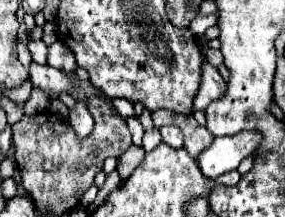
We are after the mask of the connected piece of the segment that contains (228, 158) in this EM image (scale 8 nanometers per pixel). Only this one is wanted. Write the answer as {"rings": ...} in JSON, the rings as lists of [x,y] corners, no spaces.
{"rings":[[[242,131],[232,137],[216,137],[208,149],[196,159],[200,171],[206,177],[220,177],[228,171],[234,171],[242,159],[256,151],[262,135],[258,131]]]}

